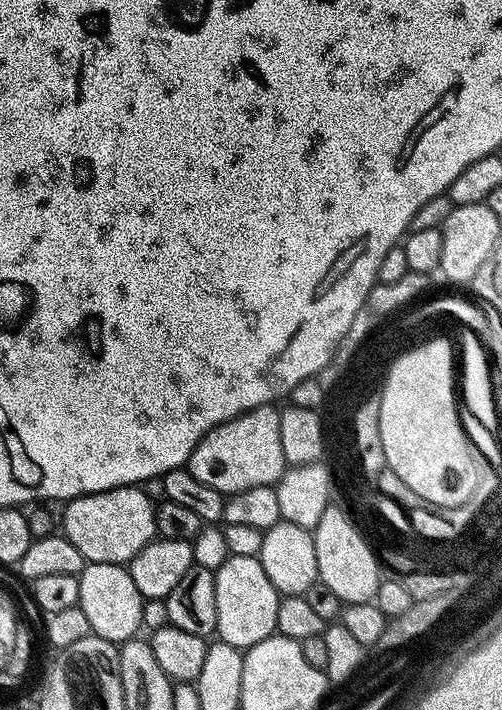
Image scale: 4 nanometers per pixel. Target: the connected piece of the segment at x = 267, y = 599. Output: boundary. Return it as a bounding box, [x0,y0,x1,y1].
[214,556,280,650]

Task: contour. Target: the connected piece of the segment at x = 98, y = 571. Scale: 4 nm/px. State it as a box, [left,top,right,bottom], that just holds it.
[78,563,144,642]

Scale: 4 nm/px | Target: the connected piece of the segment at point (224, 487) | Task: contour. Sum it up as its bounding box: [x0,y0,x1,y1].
[186,404,286,494]

